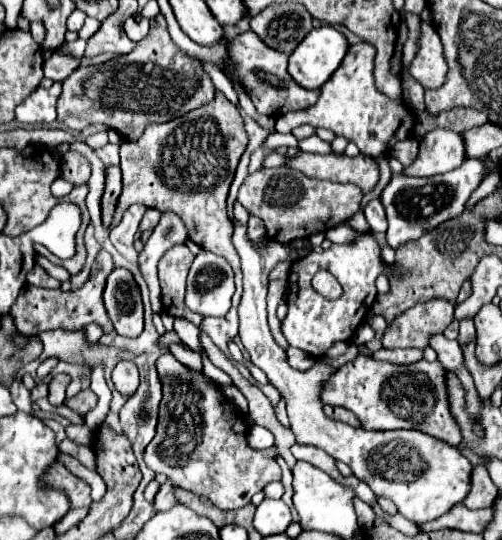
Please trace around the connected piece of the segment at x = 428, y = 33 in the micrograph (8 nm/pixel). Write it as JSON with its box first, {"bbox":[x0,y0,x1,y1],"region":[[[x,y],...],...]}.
{"bbox":[409,27,447,89],"region":[[[421,27],[423,31],[423,45],[425,51],[417,55],[417,59],[411,61],[409,71],[415,79],[421,81],[421,85],[425,89],[429,87],[439,87],[445,81],[445,73],[447,73],[447,63],[443,59],[443,47],[441,47],[441,39],[437,35],[437,31],[433,27]]]}

